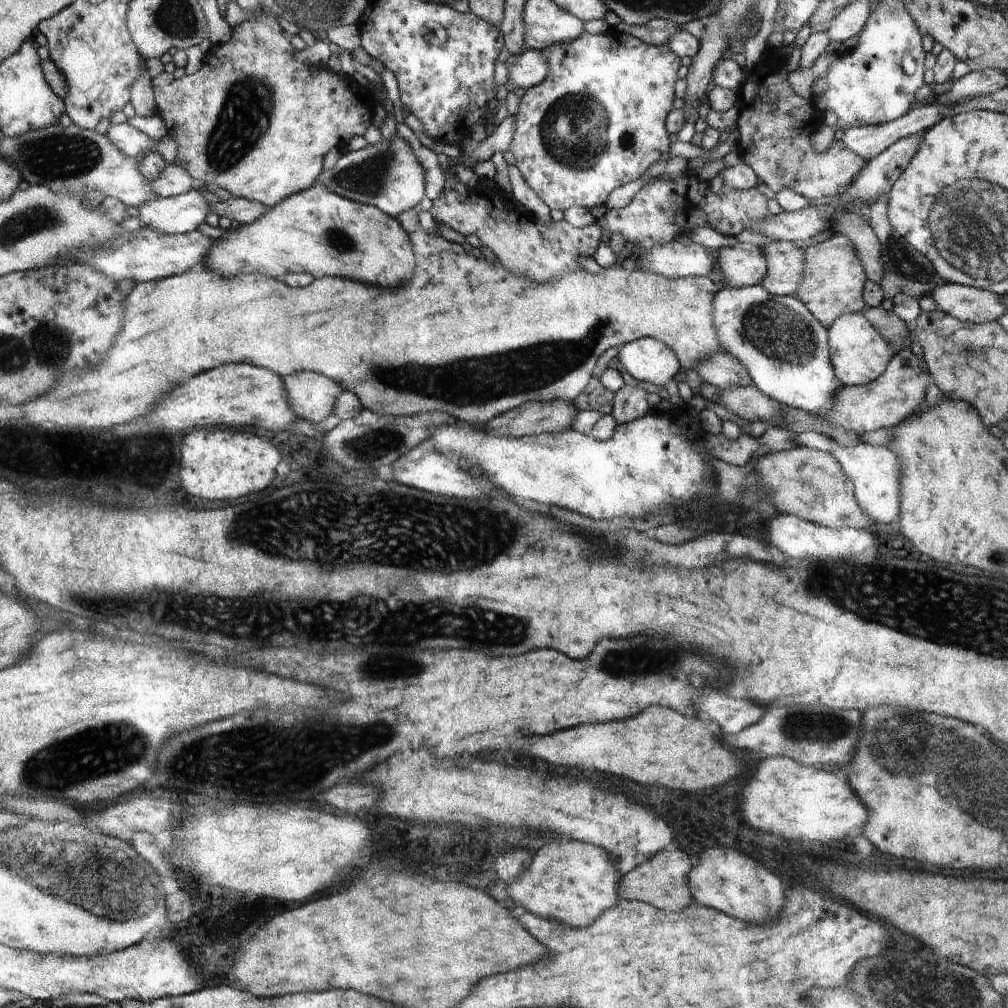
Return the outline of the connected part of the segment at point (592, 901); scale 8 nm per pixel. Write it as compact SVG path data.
M548 842L530 860L530 866L508 886L510 898L532 914L566 922L566 926L586 928L616 902L618 876L608 862L608 854L584 842Z

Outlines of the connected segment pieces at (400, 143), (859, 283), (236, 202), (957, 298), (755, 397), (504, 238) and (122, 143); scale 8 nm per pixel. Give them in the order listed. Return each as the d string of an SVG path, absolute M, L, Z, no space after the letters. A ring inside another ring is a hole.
M395 134L391 139L382 138L376 144L368 144L362 150L347 152L336 162L336 166L326 170L326 173L318 178L318 181L325 183L329 187L328 190L337 195L362 205L377 206L381 211L385 211L386 214L396 219L400 213L420 204L420 200L425 197L426 172L424 172L424 166L420 164L420 160L416 158L410 144Z
M830 234L828 239L804 250L802 280L794 296L824 328L828 329L838 316L863 313L866 310L863 300L866 280L867 276L852 242L841 234Z
M209 191L203 193L211 202L211 209L214 213L225 221L234 220L234 222L239 222L240 225L253 223L271 209L271 207L247 198L236 197L231 200L221 201L214 193Z
M955 283L940 284L929 296L941 313L975 324L996 321L1007 310L994 292Z
M728 386L720 390L718 404L748 422L769 420L782 422L780 404L753 386Z
M440 154L438 160L442 166L448 164L444 170L448 172L448 178L445 179L443 191L432 201L430 214L436 222L449 226L462 236L476 234L481 244L490 248L499 264L512 274L530 278L532 282L549 282L550 278L558 277L558 274L581 270L581 261L597 253L602 238L597 221L585 228L574 227L564 219L560 222L552 220L550 224L542 223L532 211L508 198L502 189L487 194L480 188L469 188L450 172L450 158Z
M128 122L123 124L111 123L104 135L122 154L129 155L132 158L135 158L138 154L155 153L159 142L150 138L150 136L146 136L144 132L133 128Z

